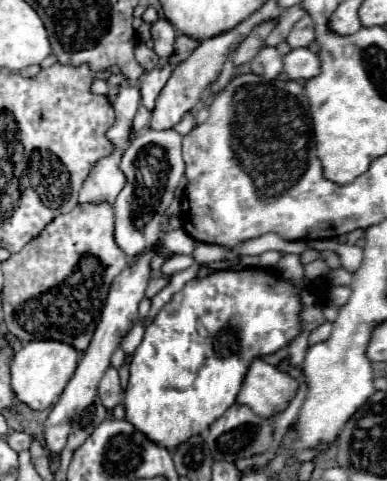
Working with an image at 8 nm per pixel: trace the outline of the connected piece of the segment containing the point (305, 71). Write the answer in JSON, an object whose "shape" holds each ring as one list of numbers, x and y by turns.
{"shape":[[293,49,283,57,283,67,289,79,311,79,319,73,319,57,309,49]]}

